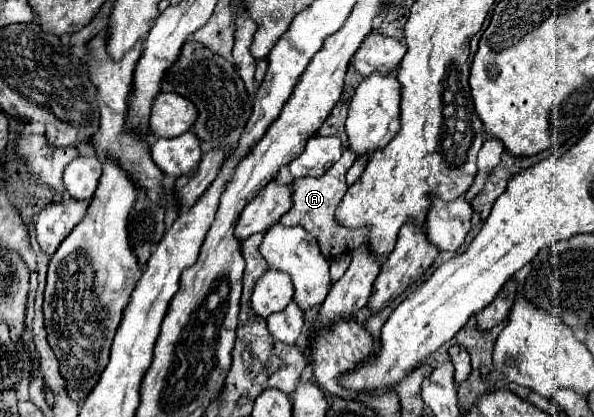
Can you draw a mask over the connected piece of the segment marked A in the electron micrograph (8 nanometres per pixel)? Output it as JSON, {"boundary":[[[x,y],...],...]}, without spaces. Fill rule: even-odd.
{"boundary":[[[346,149],[344,155],[340,157],[340,161],[330,171],[326,171],[322,177],[318,177],[318,179],[316,177],[312,177],[312,179],[310,177],[294,179],[294,183],[292,183],[294,205],[290,207],[290,211],[286,215],[280,217],[282,225],[300,225],[310,235],[314,235],[318,245],[320,245],[322,255],[328,257],[328,259],[350,253],[350,251],[362,247],[362,243],[366,241],[366,227],[346,229],[346,227],[340,227],[334,221],[334,211],[336,211],[336,207],[340,205],[340,201],[346,193],[346,171],[350,169],[352,163],[354,163],[354,153],[350,149]]]}

